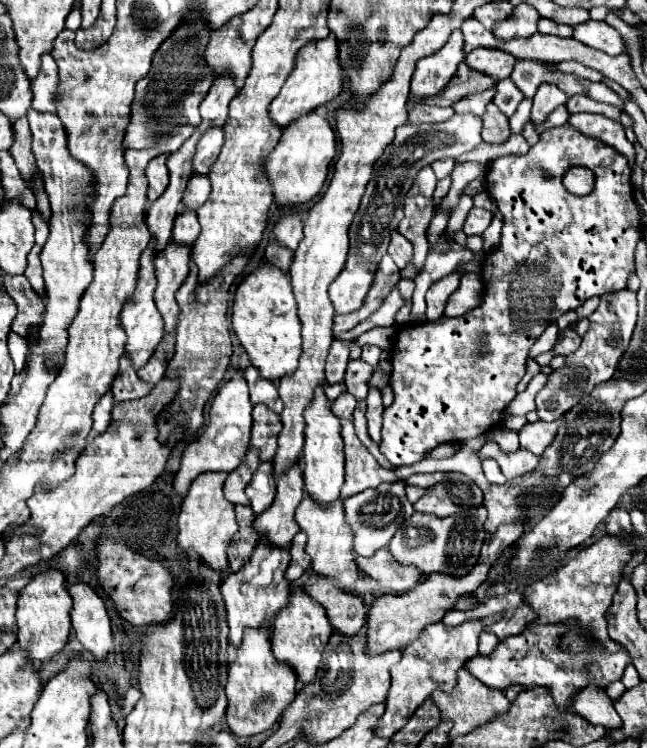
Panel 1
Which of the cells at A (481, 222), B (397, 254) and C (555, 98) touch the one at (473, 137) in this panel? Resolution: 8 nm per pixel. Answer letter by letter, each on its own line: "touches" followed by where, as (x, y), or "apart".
A: apart
B: touches (389, 239)
C: apart

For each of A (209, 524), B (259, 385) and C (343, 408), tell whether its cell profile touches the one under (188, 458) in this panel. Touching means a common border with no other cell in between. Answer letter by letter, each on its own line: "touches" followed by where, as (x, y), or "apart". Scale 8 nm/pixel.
A: touches (202, 474)
B: touches (247, 388)
C: apart

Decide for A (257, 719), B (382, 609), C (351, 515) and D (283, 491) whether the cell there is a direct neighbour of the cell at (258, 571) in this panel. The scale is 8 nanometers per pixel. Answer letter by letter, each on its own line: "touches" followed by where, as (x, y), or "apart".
A: touches (251, 628)
B: apart
C: apart
D: touches (273, 546)

